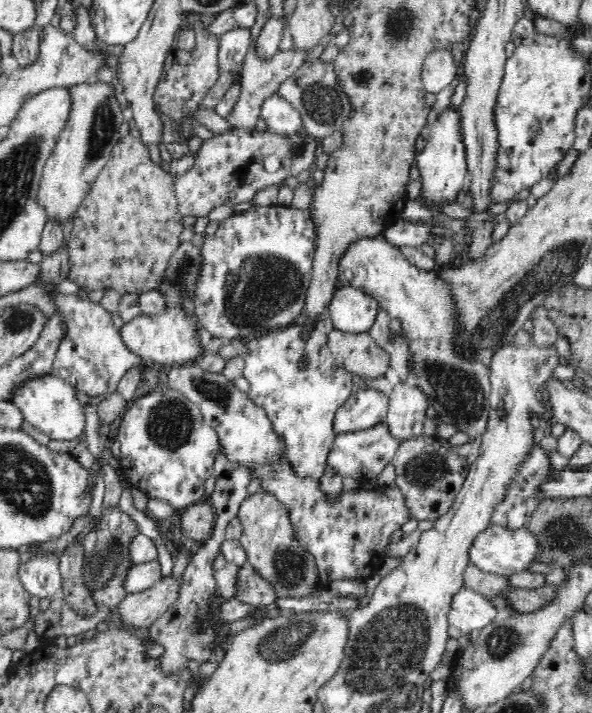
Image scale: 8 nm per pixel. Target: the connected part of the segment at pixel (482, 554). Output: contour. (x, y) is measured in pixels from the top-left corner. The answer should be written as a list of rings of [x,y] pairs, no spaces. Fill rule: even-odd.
[[[492,524],[488,530],[479,534],[471,549],[471,562],[485,572],[490,572],[504,578],[528,571],[534,562],[544,558],[544,546],[539,536],[536,536],[527,525],[513,529],[502,525]]]

